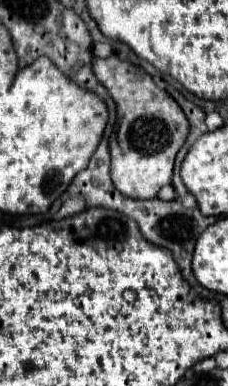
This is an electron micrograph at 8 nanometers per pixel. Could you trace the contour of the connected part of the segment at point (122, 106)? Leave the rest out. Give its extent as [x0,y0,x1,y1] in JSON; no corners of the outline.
[93,56,189,198]

